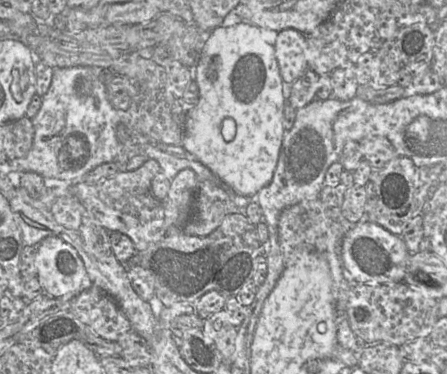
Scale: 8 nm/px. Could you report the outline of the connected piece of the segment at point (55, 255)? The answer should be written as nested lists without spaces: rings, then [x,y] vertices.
[[[48,236],[37,245],[36,277],[44,291],[54,298],[78,294],[87,284],[87,272],[76,249],[57,236]]]

